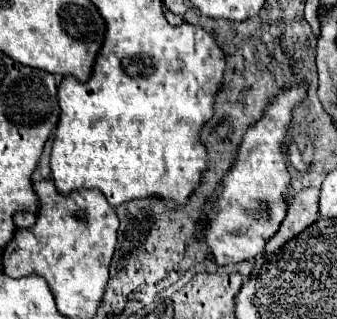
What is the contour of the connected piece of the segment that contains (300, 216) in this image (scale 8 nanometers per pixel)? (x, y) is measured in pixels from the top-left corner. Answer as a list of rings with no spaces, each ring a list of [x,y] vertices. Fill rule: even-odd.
[[[305,188],[287,206],[287,216],[279,228],[279,232],[267,242],[265,252],[271,254],[279,250],[285,242],[289,242],[293,236],[301,234],[307,226],[319,220],[319,190],[317,188]]]

